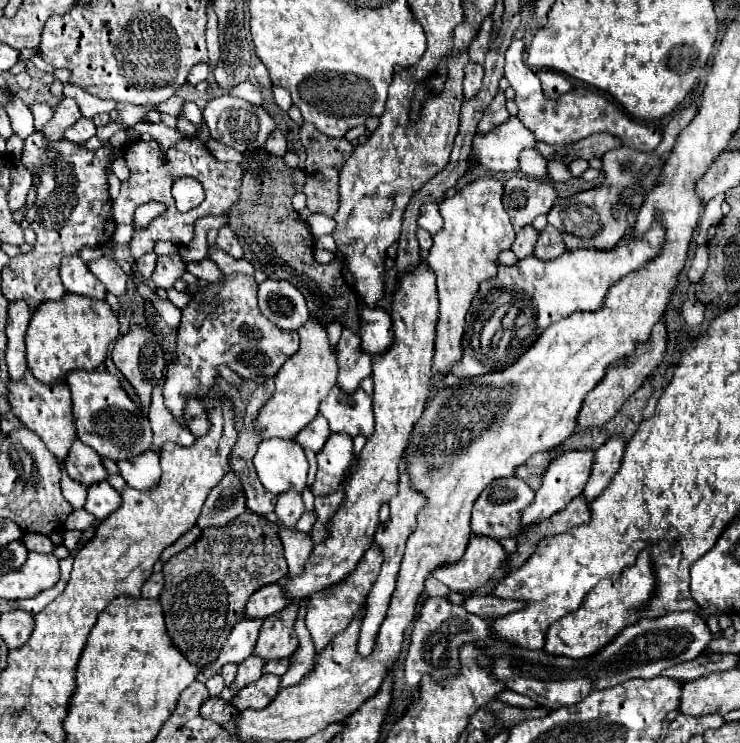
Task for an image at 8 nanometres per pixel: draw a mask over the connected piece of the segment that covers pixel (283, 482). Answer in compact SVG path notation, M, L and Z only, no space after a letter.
M264 440L258 446L252 462L262 486L272 494L280 494L286 490L302 492L302 488L306 488L308 460L302 446L294 440Z

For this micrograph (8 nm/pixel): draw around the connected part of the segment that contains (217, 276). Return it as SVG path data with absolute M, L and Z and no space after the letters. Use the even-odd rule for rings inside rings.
M202 258L200 262L186 262L186 272L190 272L192 276L200 278L200 280L208 280L208 282L220 282L222 274L216 268L216 264L210 258Z

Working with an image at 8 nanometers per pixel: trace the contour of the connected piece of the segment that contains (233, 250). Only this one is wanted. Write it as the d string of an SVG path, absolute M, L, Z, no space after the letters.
M224 226L224 228L218 230L218 236L216 236L216 242L214 242L214 248L218 248L218 250L230 254L232 258L242 258L242 246L240 246L236 234L234 234L228 226Z

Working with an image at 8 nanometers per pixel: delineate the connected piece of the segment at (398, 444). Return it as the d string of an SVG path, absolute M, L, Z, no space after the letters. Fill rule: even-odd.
M420 260L412 270L408 270L396 284L392 294L392 346L372 356L372 380L374 380L374 432L368 436L366 446L356 456L346 484L344 502L336 514L328 520L328 536L324 542L316 544L304 570L296 578L286 578L280 588L290 600L306 600L316 592L330 592L332 586L344 582L348 574L356 568L364 550L374 544L374 532L380 526L378 510L382 504L398 490L398 464L402 452L408 444L412 424L422 416L432 390L432 356L434 338L438 322L438 296L434 274L428 270L428 262Z

